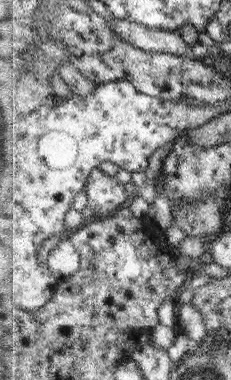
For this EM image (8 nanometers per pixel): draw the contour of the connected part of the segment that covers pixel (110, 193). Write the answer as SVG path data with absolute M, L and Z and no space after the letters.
M99 168L92 172L86 191L94 211L101 217L114 215L131 201L126 193L126 185L120 183L116 176L106 175Z

